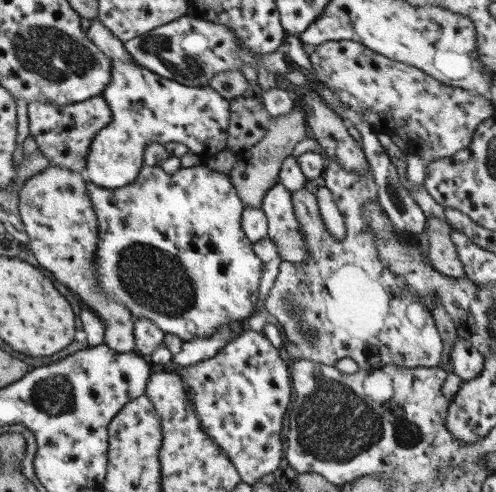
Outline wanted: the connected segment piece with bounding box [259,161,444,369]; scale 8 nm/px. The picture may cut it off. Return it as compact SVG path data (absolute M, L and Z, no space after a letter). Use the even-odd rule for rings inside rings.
M330 161L328 167L325 171L325 187L330 189L330 193L332 193L332 197L334 197L334 202L336 202L336 206L340 209L340 213L342 213L342 217L344 217L344 224L346 227L345 237L342 240L336 239L336 237L330 234L328 228L326 228L326 224L324 224L324 219L322 219L322 215L320 215L320 209L318 209L318 201L316 195L314 193L313 187L304 187L298 191L294 191L292 193L292 203L294 203L294 213L296 213L296 219L298 219L298 224L302 225L304 231L304 237L306 237L306 251L309 254L309 260L304 265L294 265L288 262L283 261L279 267L278 278L274 281L272 290L270 290L268 296L261 303L259 309L265 311L268 316L271 317L272 321L275 321L276 324L281 328L284 334L284 347L290 354L291 360L298 361L300 359L308 359L315 363L322 363L328 366L335 366L340 358L352 358L355 360L359 366L359 368L380 368L384 367L384 365L388 365L390 363L394 365L398 365L399 367L406 368L418 368L418 367L436 367L440 362L440 357L442 356L442 348L444 348L444 344L442 343L442 337L440 337L440 333L436 328L436 323L433 319L433 314L431 313L431 309L428 308L428 305L422 301L422 297L416 293L416 291L412 291L410 287L406 286L406 283L396 275L396 273L390 271L388 267L386 267L379 258L378 249L376 249L376 245L374 245L374 235L372 235L372 227L368 225L368 221L362 217L364 214L364 209L362 206L366 204L366 202L372 202L372 200L377 200L378 198L378 185L374 182L374 175L371 171L366 171L366 173L358 173L358 171L348 171L344 169L344 167L340 167L336 161ZM412 302L420 302L420 324L416 326L416 324L412 324L412 322L408 319L407 310L408 306L412 304ZM310 334L312 336L316 336L316 341L310 341Z

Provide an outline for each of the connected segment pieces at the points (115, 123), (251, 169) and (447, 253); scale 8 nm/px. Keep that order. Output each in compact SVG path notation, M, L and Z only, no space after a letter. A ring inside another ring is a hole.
M98 19L91 20L88 28L88 39L101 52L104 52L110 59L112 72L110 72L110 82L101 92L104 100L108 102L112 110L112 119L109 127L98 131L94 141L90 143L90 151L86 155L86 168L84 177L100 188L116 189L132 184L140 174L140 169L144 164L144 147L150 142L166 144L169 142L179 142L185 144L193 155L208 153L210 156L218 154L226 149L228 142L228 128L230 125L230 101L218 94L210 86L194 87L193 85L180 84L177 80L170 80L160 76L155 72L150 72L148 68L134 63L124 49L123 42L115 37L110 29Z
M294 104L290 112L285 116L272 117L267 128L266 135L254 146L245 149L238 155L238 162L229 165L228 175L238 191L238 197L242 199L244 208L261 208L266 192L278 183L278 174L284 159L288 158L298 142L310 135L304 113L298 104Z
M436 217L426 218L428 225L428 252L431 266L434 270L450 276L462 278L465 276L463 265L458 259L456 248L452 244L452 229L444 220Z

